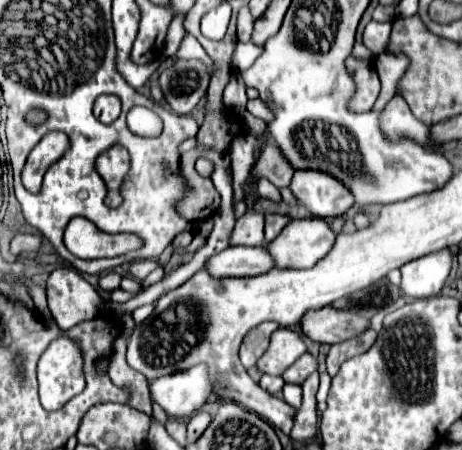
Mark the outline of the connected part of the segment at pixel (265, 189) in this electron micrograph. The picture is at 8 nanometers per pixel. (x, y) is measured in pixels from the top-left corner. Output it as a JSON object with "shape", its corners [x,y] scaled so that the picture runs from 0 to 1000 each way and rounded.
{"shape":[[[563,398],[563,402],[558,402],[558,433],[576,433],[584,447],[593,447],[593,451],[610,451],[606,424],[602,424],[580,398]]]}

